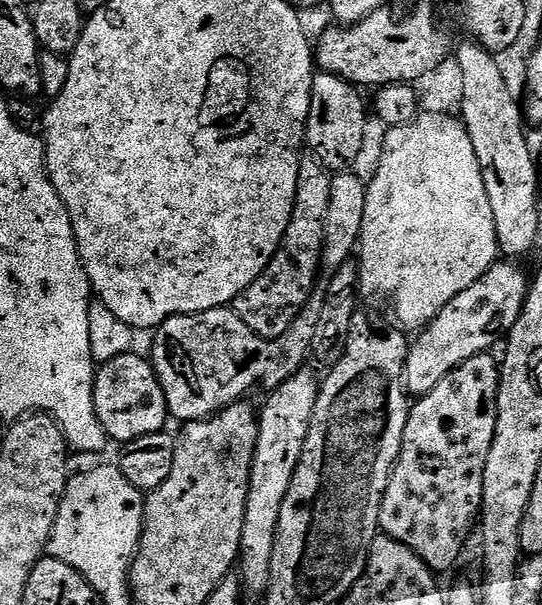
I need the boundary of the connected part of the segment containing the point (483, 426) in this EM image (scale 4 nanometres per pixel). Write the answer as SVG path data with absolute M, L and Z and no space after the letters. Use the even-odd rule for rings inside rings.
M486 352L467 359L412 403L403 430L402 450L378 503L380 531L406 544L435 574L447 571L456 562L463 548L462 541L480 511L483 468L495 436L497 384L501 379L498 359L491 355Z

